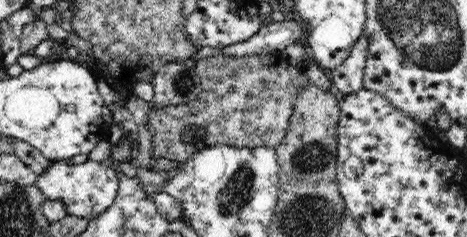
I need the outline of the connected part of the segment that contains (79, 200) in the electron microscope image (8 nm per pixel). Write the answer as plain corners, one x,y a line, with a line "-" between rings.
88,159
81,164
72,164
68,160
51,161
50,166
37,177
35,184
41,189
46,200
59,200
65,206
67,215
76,218
97,218
103,214
115,200
118,180
114,166

